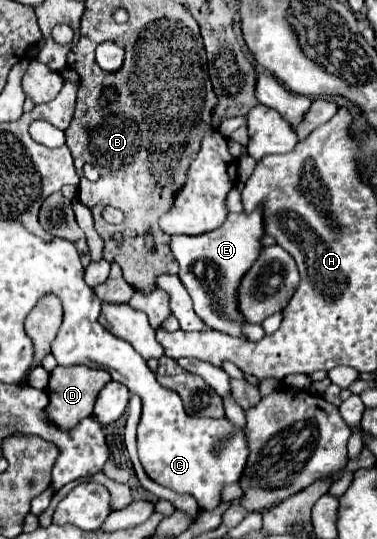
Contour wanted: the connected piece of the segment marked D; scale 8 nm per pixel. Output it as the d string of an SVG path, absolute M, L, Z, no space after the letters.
M56 366L54 372L50 374L50 384L48 384L48 396L50 396L50 404L46 408L48 420L52 420L54 424L58 424L64 430L76 426L82 418L88 418L92 414L96 396L108 382L110 382L108 372L100 370L100 368L88 368L88 366L64 368L64 366Z

